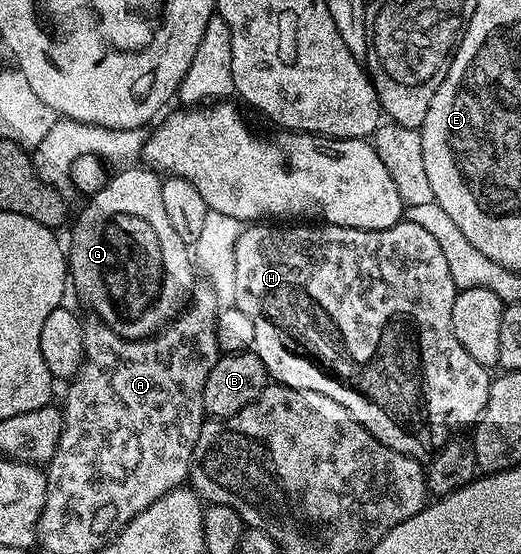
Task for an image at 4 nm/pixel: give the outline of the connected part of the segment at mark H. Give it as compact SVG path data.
M403 219L386 229L352 229L328 223L289 223L284 229L281 225L284 224L246 224L242 228L238 242L235 243L235 279L231 283L232 304L239 311L245 312L255 326L252 352L257 353L259 359L263 359L266 374L278 385L319 391L327 395L327 399L335 399L335 403L347 407L349 414L372 437L379 439L379 443L408 457L424 458L443 448L454 435L476 425L477 420L483 415L483 407L487 407L491 373L486 366L475 363L475 359L467 355L463 343L455 339L455 331L451 327L451 307L455 307L459 290L451 279L451 270L443 256L443 247L439 247L439 239L431 235L431 231L427 231L427 227L423 227L417 219Z

